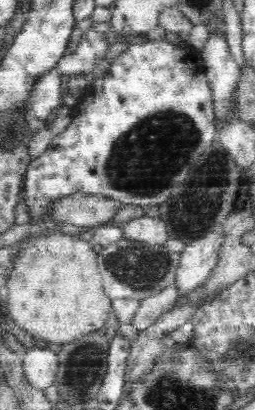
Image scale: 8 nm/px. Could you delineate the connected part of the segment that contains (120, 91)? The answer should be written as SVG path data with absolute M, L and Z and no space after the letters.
M166 38L156 39L156 41L146 41L144 45L128 46L124 52L114 58L104 77L96 77L92 85L88 87L88 95L84 95L81 103L74 106L71 110L71 123L56 135L47 146L46 150L35 159L31 160L26 171L24 179L24 199L30 209L30 215L38 219L48 219L48 211L52 209L50 201L58 201L73 195L82 194L100 194L110 199L118 200L122 205L139 205L146 209L148 205L161 204L167 202L173 195L177 194L183 185L183 181L189 176L190 167L194 165L197 159L210 147L210 144L216 139L215 135L215 111L213 108L213 96L211 88L203 71L198 71L198 67L192 67L192 59L186 57L186 49L178 47Z

